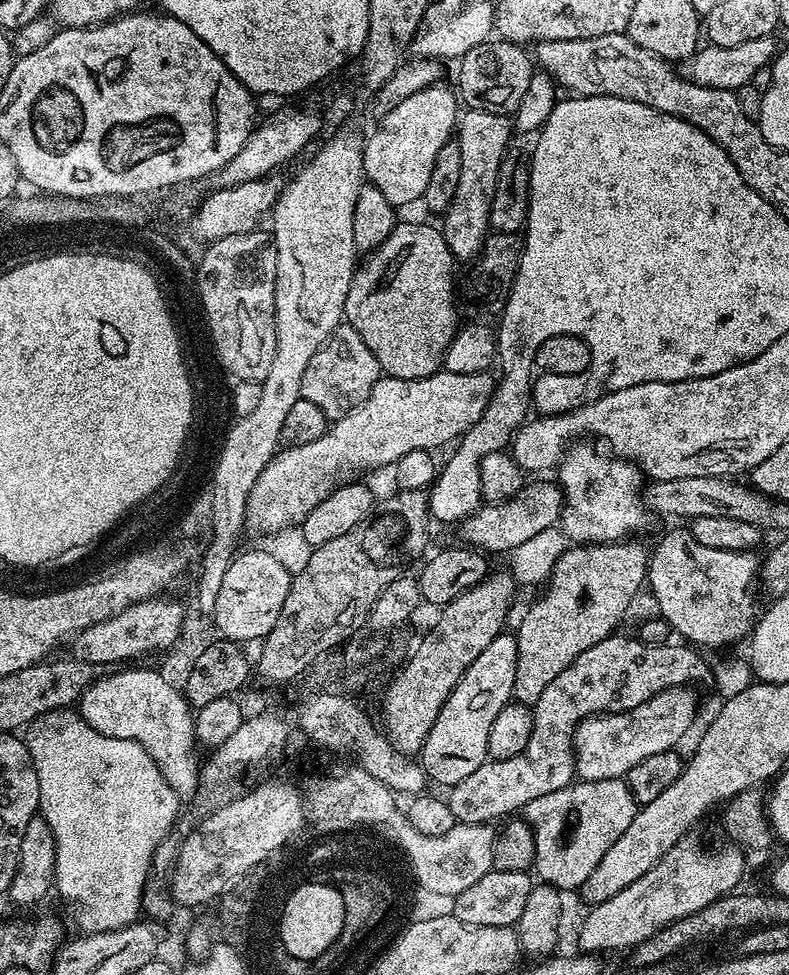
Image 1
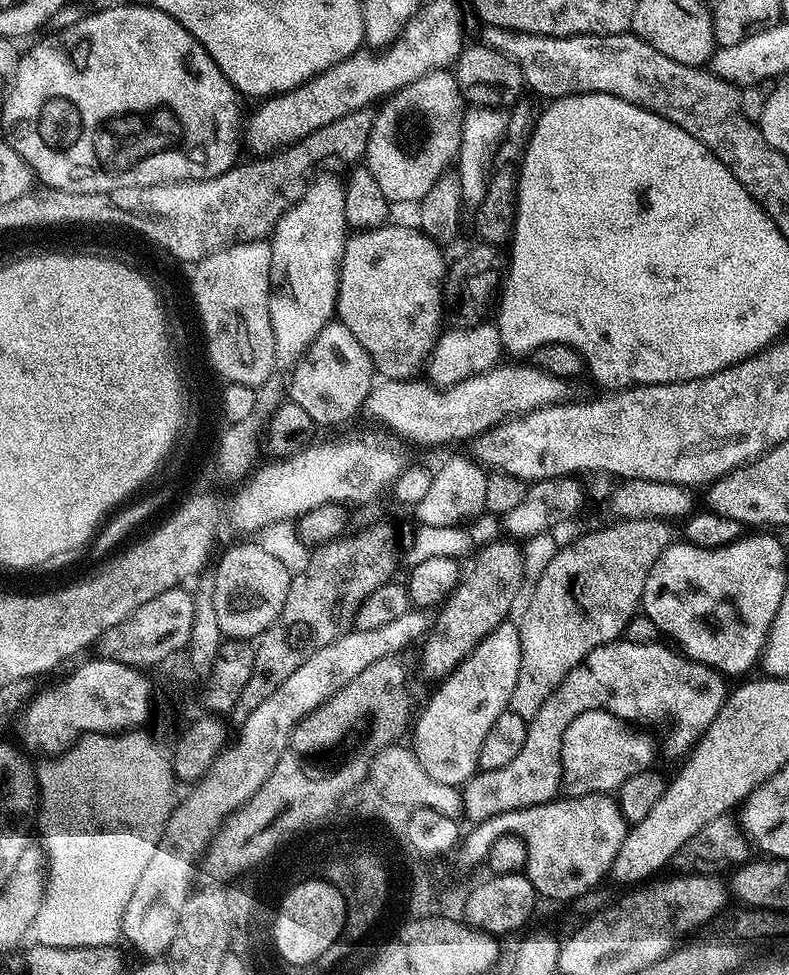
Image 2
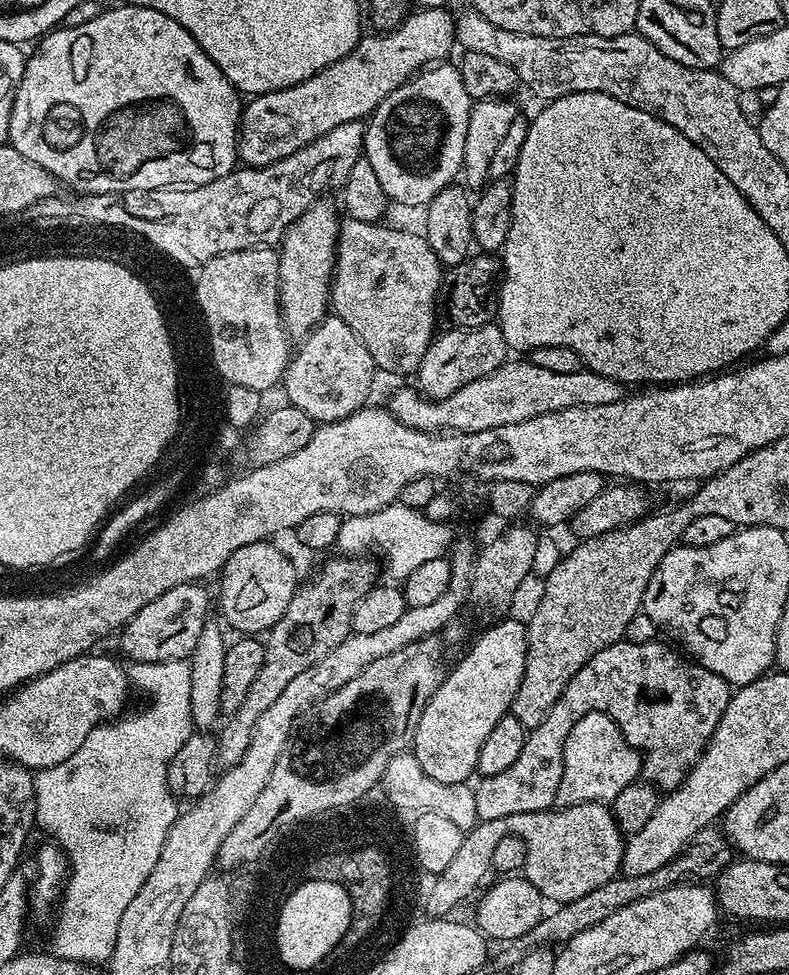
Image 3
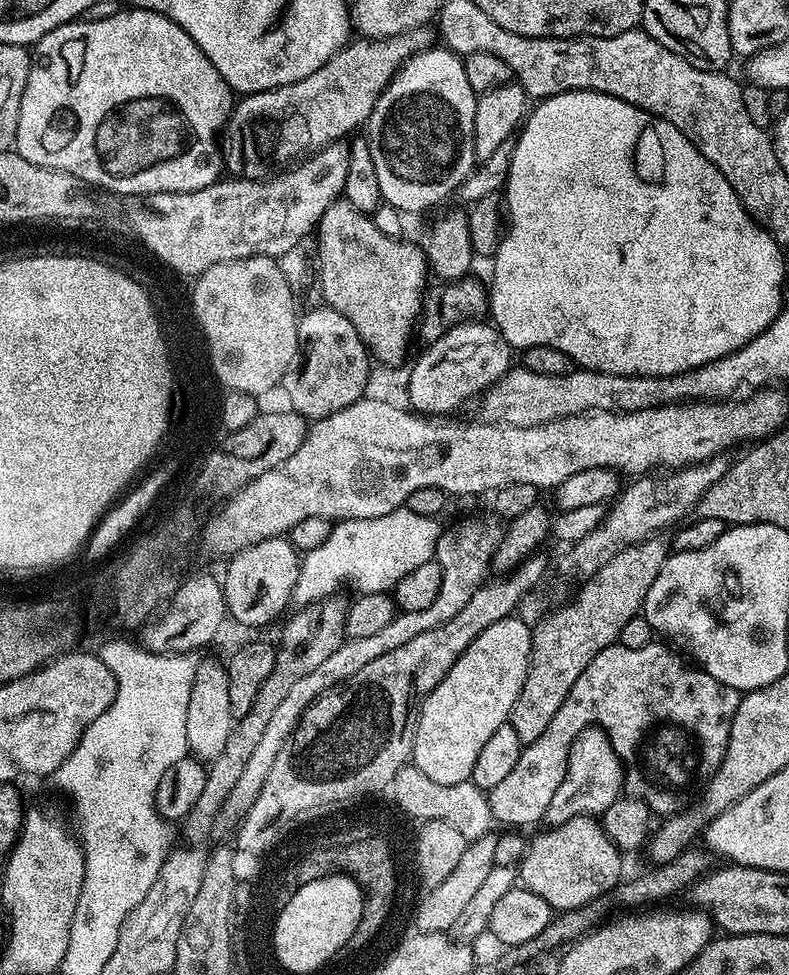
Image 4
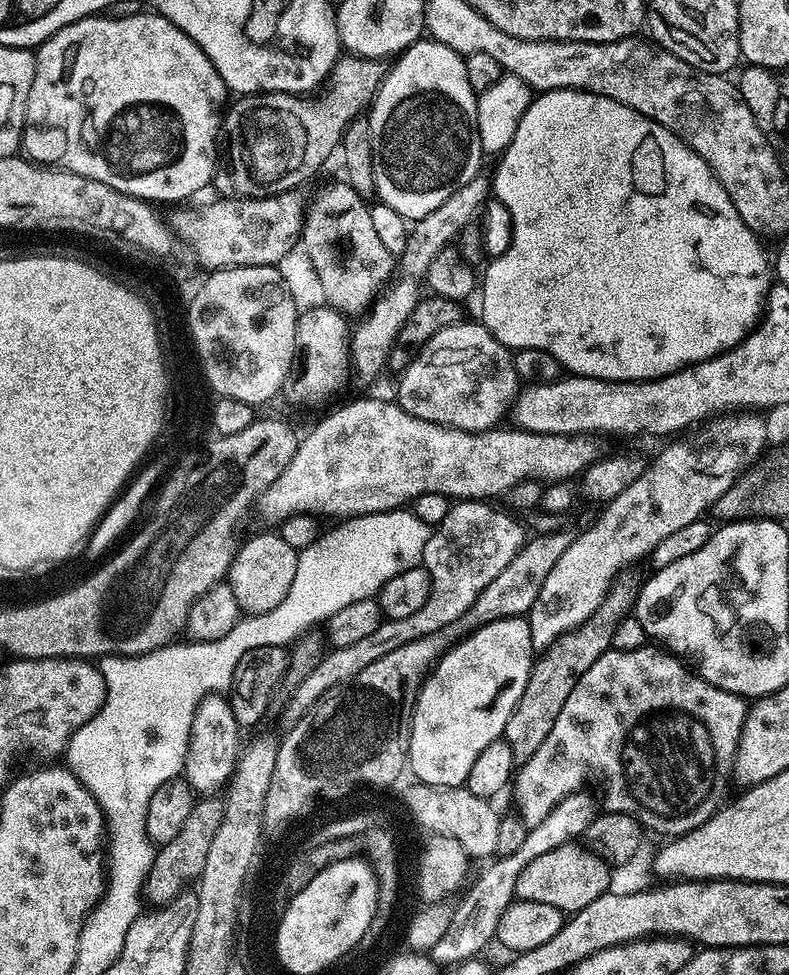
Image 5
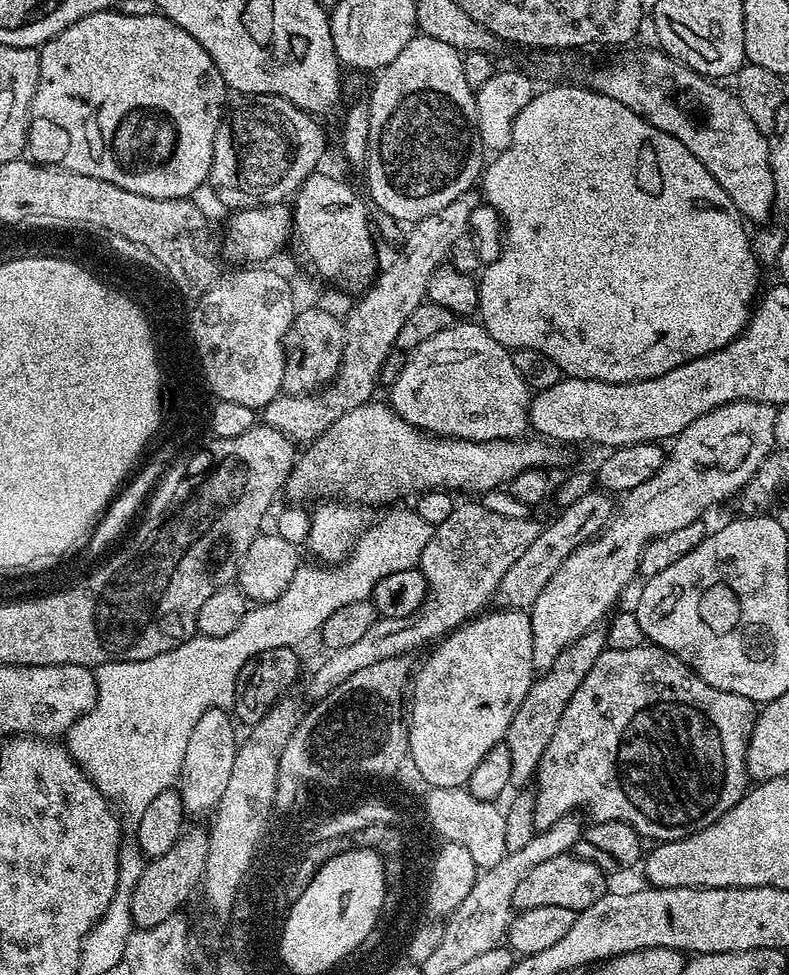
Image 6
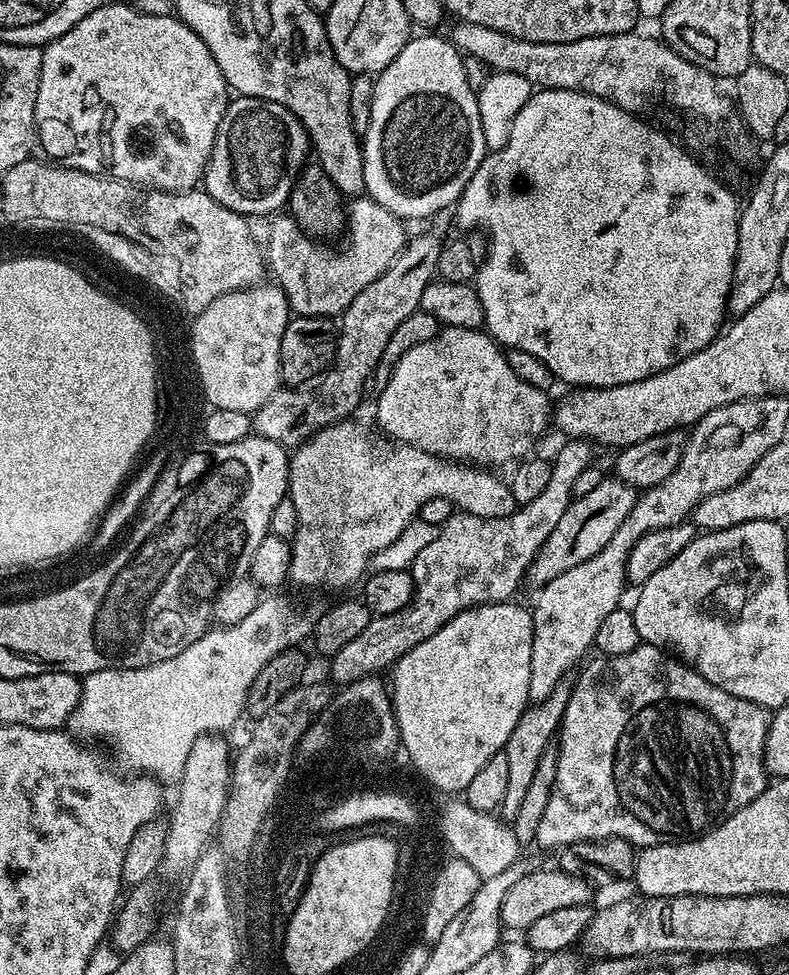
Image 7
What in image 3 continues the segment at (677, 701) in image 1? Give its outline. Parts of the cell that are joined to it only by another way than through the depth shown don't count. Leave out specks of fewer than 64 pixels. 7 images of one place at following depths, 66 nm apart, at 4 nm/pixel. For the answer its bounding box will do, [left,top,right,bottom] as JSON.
[556,712,642,808]

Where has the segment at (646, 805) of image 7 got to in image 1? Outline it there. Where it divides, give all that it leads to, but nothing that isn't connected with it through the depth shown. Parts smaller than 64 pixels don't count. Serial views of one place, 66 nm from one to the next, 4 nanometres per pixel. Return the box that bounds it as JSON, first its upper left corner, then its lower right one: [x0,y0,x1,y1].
[446,635,712,824]

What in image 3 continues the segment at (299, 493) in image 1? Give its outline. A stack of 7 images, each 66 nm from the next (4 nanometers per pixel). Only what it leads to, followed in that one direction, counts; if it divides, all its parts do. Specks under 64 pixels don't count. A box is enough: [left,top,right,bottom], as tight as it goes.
[386,359,626,434]

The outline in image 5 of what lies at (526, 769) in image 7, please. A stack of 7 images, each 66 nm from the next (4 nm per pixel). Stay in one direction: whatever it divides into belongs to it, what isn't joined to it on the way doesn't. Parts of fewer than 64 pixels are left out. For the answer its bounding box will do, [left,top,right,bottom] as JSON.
[503,574,638,762]

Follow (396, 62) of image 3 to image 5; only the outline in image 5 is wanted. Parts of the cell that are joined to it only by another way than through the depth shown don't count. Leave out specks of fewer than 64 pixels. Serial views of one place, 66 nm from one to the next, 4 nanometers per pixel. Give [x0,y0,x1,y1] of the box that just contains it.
[214,54,385,197]

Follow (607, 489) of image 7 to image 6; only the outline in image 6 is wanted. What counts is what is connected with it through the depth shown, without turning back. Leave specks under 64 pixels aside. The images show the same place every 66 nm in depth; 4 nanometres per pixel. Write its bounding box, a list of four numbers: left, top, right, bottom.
[495,490,613,610]

